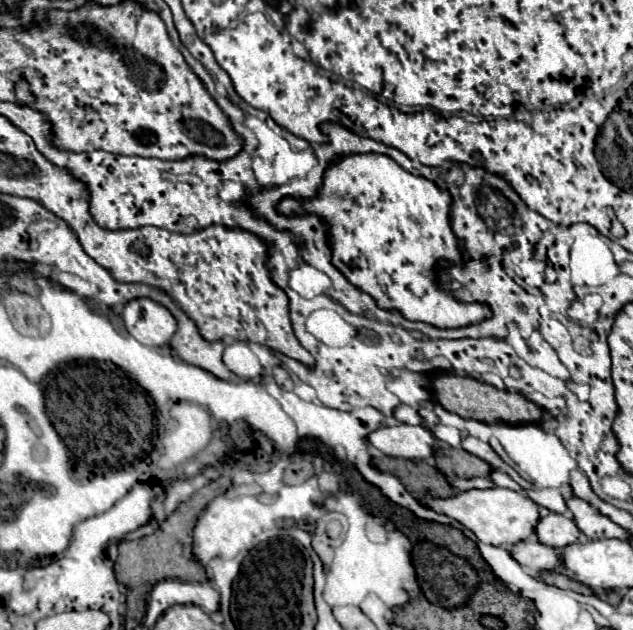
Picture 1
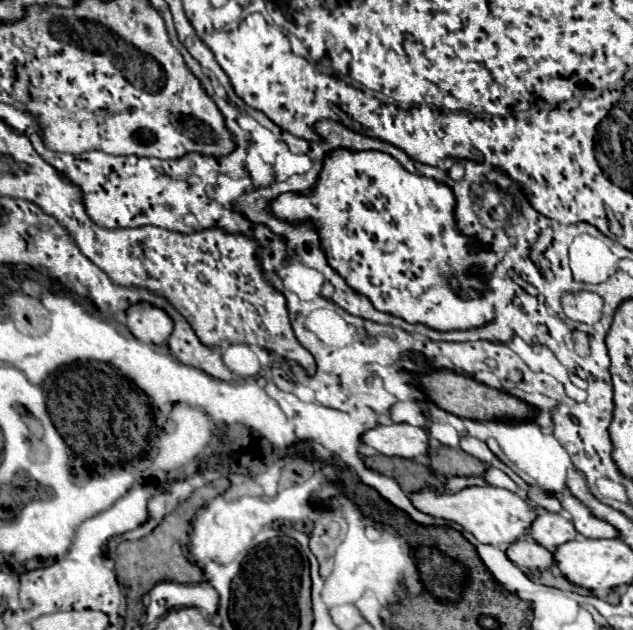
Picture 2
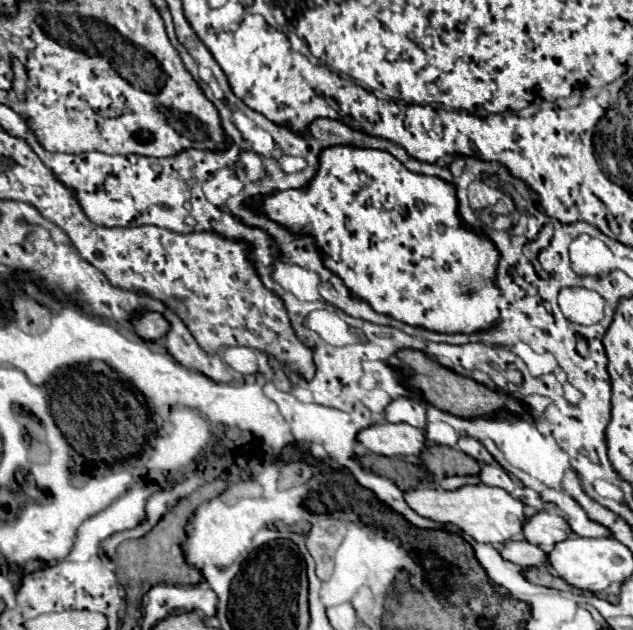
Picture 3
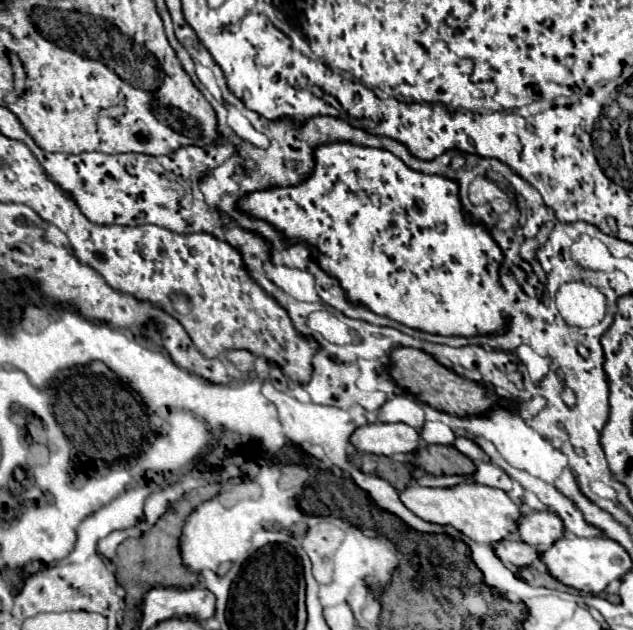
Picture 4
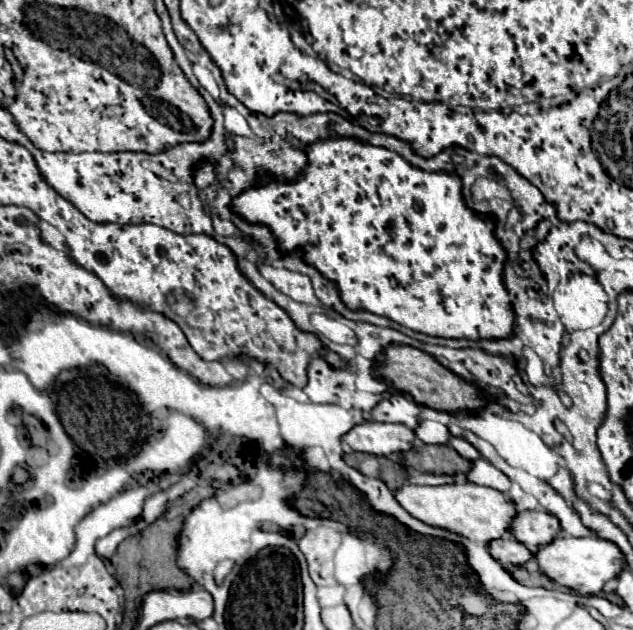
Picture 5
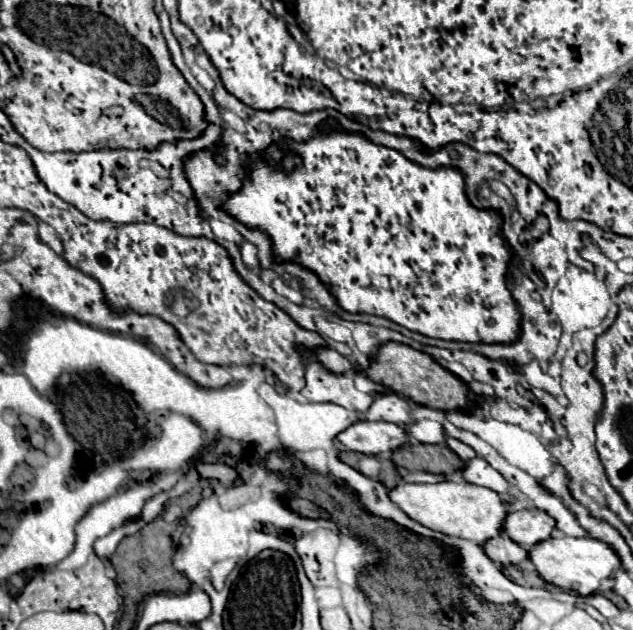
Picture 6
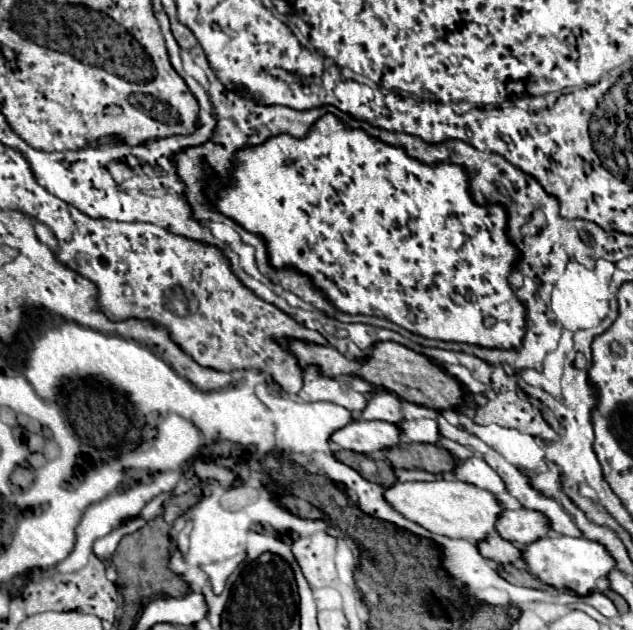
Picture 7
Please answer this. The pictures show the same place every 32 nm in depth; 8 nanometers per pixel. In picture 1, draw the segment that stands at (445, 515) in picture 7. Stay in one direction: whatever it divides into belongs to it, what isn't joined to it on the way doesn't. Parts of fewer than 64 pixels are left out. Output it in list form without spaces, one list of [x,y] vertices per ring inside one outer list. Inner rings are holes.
[[[506,488],[470,490],[470,492],[460,492],[458,496],[452,496],[452,498],[420,496],[420,502],[424,502],[426,506],[434,508],[436,512],[448,514],[450,518],[464,524],[468,530],[472,530],[476,534],[476,538],[480,542],[500,546],[506,550],[510,550],[520,540],[534,536],[536,524],[540,520],[540,506],[532,498],[528,498],[520,492],[514,492],[514,490],[506,490]]]

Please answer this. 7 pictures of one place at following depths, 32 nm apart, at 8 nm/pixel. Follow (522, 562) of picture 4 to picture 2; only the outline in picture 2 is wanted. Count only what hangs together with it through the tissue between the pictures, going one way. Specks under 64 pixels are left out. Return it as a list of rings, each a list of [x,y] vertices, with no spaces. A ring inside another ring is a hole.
[[[528,536],[510,544],[506,554],[522,570],[542,570],[542,568],[550,568],[550,566],[556,564],[554,562],[554,552],[536,544],[536,540],[532,540]]]

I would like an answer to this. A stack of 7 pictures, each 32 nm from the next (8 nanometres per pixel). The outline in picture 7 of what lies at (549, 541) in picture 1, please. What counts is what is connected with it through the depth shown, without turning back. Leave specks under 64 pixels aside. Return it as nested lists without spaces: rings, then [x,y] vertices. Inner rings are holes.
[[[522,508],[504,510],[498,518],[496,530],[502,538],[514,542],[518,548],[526,548],[528,544],[544,538],[550,532],[550,524],[548,520],[544,520],[544,516],[540,516],[540,512]]]

